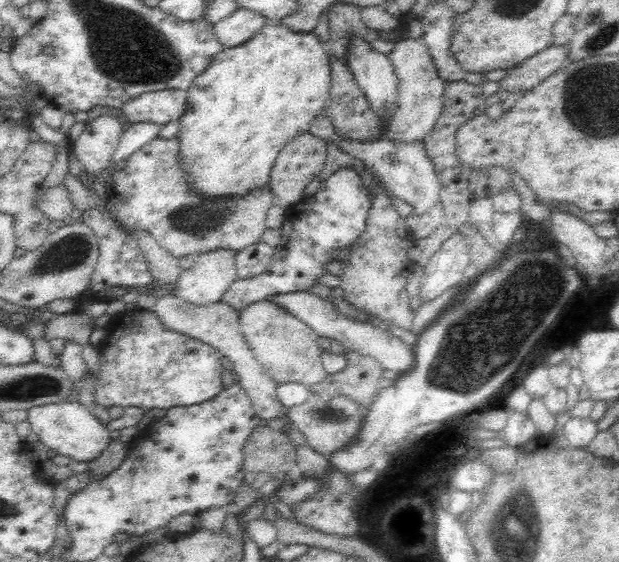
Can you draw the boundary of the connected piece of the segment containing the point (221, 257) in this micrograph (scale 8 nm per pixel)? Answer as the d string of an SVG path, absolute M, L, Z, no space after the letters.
M228 249L194 254L192 266L182 270L169 294L195 306L222 301L230 285L238 279L235 255Z

